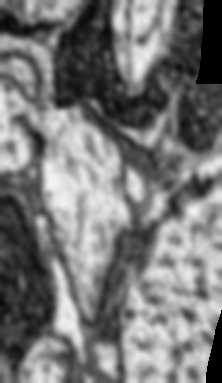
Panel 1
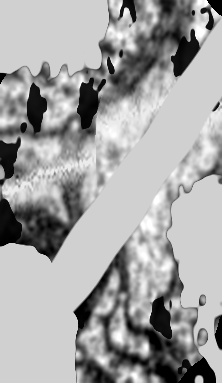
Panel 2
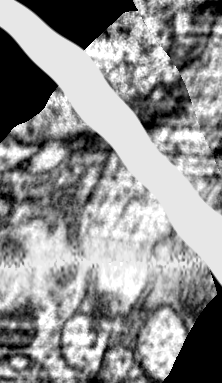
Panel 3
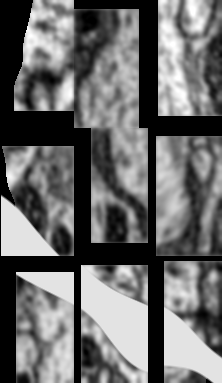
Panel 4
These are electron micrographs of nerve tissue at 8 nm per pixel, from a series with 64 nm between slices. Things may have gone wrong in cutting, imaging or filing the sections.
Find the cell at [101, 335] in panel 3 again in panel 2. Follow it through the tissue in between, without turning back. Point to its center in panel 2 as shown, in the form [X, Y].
[130, 342]

